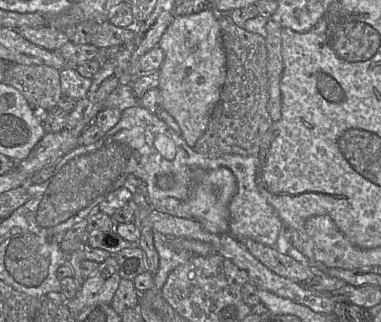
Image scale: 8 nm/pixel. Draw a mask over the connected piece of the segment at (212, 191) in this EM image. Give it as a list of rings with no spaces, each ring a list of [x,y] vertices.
[[[226,167],[196,173],[196,181],[191,186],[188,197],[182,201],[185,212],[208,232],[229,233],[229,204],[236,193],[236,178]]]

